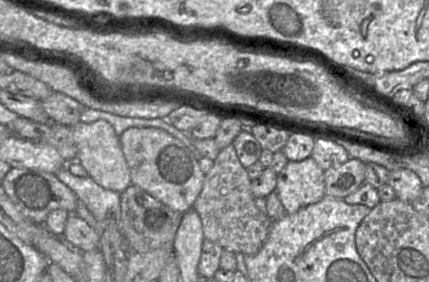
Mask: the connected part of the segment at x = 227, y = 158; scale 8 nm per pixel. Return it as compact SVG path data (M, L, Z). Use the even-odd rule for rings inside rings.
M233 144L220 150L213 160L212 168L205 174L202 190L192 207L201 218L204 239L234 253L258 253L268 236L272 219L256 207L255 197L251 192L251 181Z

